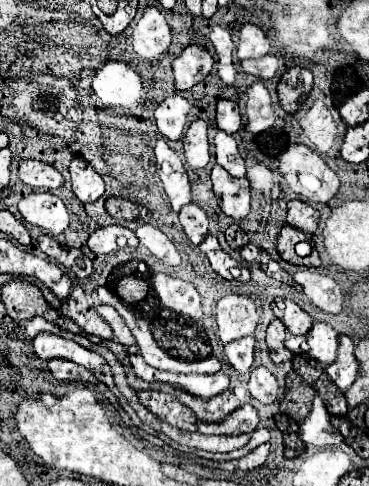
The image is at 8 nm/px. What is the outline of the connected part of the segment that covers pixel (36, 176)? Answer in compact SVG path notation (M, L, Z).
M32 159L20 161L18 175L26 185L44 191L54 191L64 183L64 177L52 165L46 165L42 161L32 161Z

